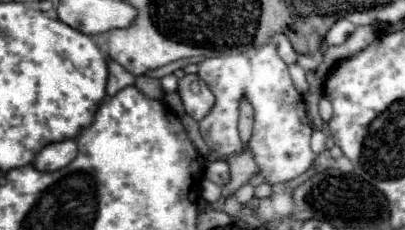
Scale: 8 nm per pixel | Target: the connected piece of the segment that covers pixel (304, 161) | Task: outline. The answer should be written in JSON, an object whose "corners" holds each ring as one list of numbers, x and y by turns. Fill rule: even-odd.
{"corners":[[270,41,250,55,234,53,210,57,198,67,198,75,216,95,214,109,200,121,200,133,212,155,226,157,244,149,238,135,238,103,244,95,254,107,254,129,248,145,256,157,256,163,260,165,262,177,270,185,290,181,302,175,314,163,316,153,310,149,312,127,306,115,304,97,296,91,288,73,288,65,278,57,276,43]]}

